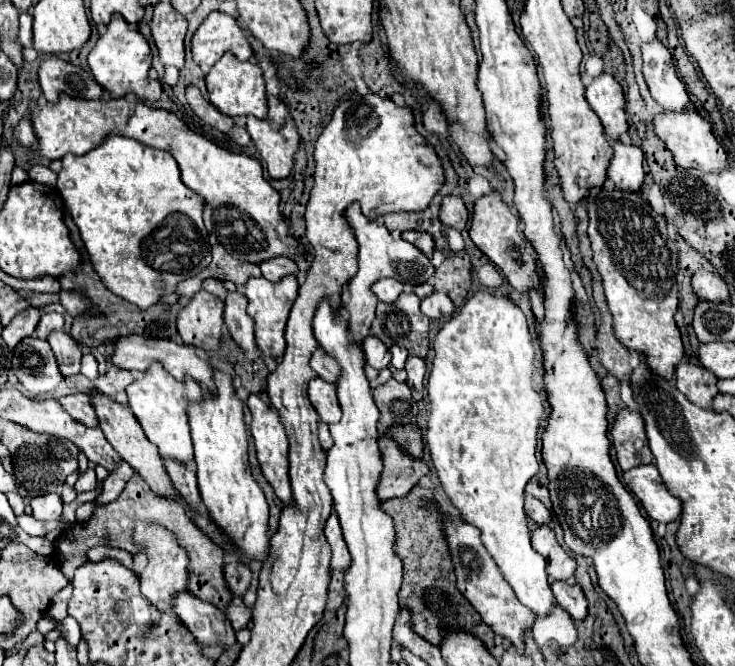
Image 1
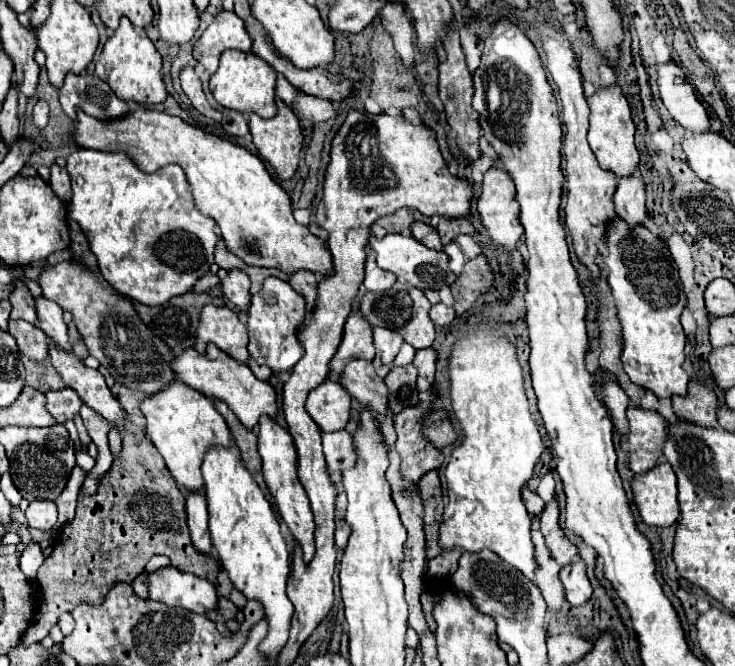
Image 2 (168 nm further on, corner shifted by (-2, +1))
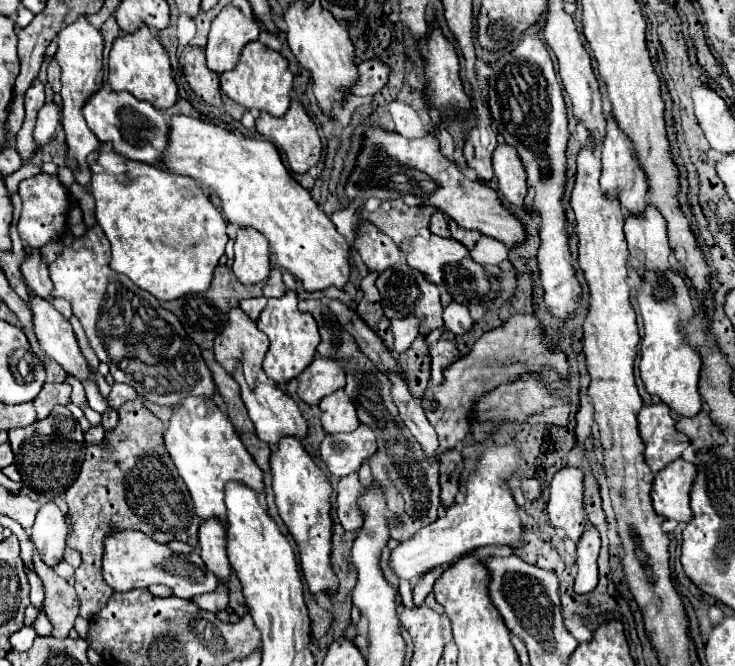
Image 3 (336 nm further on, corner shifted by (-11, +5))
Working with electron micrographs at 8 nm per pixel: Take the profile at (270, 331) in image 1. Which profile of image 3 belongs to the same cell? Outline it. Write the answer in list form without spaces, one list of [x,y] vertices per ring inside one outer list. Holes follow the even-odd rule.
[[[288,290],[286,296],[282,296],[282,298],[270,298],[266,308],[260,312],[260,318],[256,320],[256,324],[270,340],[270,348],[266,352],[262,368],[264,368],[266,376],[272,382],[276,382],[278,386],[294,380],[314,360],[316,346],[320,344],[318,326],[316,326],[316,320],[312,318],[312,314],[298,310],[298,298],[292,290]]]

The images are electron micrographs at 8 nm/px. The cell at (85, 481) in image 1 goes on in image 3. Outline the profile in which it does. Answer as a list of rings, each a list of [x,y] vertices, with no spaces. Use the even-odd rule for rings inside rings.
[[[90,426],[84,432],[84,438],[86,438],[86,444],[100,444],[104,440],[104,428],[102,426]]]

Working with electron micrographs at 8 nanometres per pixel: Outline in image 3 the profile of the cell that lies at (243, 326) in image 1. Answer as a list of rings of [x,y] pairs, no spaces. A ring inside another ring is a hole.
[[[238,228],[232,270],[244,284],[256,284],[268,278],[270,250],[264,234],[254,228]]]

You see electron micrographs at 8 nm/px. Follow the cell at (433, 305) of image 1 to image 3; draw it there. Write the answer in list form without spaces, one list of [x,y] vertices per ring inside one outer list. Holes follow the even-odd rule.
[[[450,302],[450,306],[444,308],[444,326],[452,334],[466,334],[472,328],[472,318],[470,318],[468,306]]]

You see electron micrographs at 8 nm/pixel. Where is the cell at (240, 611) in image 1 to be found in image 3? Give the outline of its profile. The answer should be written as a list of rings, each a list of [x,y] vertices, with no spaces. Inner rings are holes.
[[[218,584],[218,588],[210,594],[200,594],[196,598],[192,598],[202,610],[208,610],[208,612],[220,612],[220,610],[226,610],[228,608],[228,590],[224,584]]]

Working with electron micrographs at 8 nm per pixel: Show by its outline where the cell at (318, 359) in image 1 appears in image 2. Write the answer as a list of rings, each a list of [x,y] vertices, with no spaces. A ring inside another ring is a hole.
[[[351,360],[345,364],[343,372],[337,376],[337,382],[361,404],[369,404],[375,412],[387,410],[387,386],[379,378],[371,362],[367,360]]]

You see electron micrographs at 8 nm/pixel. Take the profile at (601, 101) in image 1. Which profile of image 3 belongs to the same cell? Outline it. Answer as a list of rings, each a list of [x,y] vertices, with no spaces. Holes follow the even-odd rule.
[[[608,118],[606,124],[606,138],[602,142],[602,176],[600,186],[608,198],[618,200],[630,214],[640,216],[646,206],[646,194],[648,194],[648,180],[644,178],[644,170],[640,170],[640,164],[636,162],[636,156],[632,154],[632,142],[620,134],[614,118]]]

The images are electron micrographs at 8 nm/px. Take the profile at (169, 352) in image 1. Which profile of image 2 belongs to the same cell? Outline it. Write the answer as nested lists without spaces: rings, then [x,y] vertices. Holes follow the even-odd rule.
[[[207,346],[205,354],[199,354],[195,348],[183,350],[173,358],[171,370],[187,386],[201,390],[209,398],[223,400],[237,414],[237,418],[243,424],[247,424],[247,428],[251,430],[257,426],[257,420],[261,414],[269,414],[269,416],[277,414],[277,398],[275,398],[273,386],[269,382],[257,380],[253,372],[247,368],[247,364],[233,360],[231,356],[223,354],[223,350],[217,350],[215,346]]]

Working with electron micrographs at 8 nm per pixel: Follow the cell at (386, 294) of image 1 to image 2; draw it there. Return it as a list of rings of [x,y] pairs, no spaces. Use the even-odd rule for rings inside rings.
[[[371,250],[367,252],[367,264],[365,264],[365,290],[369,292],[383,292],[383,290],[389,290],[393,284],[395,284],[395,274],[391,272],[385,272],[385,270],[379,270],[377,264],[375,264],[375,256],[371,254]]]

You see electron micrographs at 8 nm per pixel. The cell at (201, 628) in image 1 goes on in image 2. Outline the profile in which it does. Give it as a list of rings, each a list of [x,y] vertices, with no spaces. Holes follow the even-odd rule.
[[[173,566],[149,574],[149,594],[167,606],[177,606],[191,610],[195,614],[207,616],[207,612],[219,610],[219,596],[211,582],[195,578],[193,574],[181,574]]]

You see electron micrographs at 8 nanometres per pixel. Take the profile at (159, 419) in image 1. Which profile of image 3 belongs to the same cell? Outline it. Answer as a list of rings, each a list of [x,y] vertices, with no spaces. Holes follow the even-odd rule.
[[[186,398],[180,410],[174,410],[172,420],[164,434],[166,448],[186,482],[194,510],[202,520],[216,518],[226,522],[226,504],[224,504],[224,486],[228,482],[244,482],[254,492],[264,494],[264,472],[256,466],[244,444],[240,442],[228,416],[208,398]]]

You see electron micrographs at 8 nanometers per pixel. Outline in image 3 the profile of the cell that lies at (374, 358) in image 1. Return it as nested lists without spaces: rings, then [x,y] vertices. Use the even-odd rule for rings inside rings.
[[[408,316],[408,318],[402,318],[402,320],[392,320],[394,352],[396,354],[402,354],[404,350],[408,350],[408,346],[418,336],[418,328],[420,328],[420,320],[414,318],[414,316]]]

